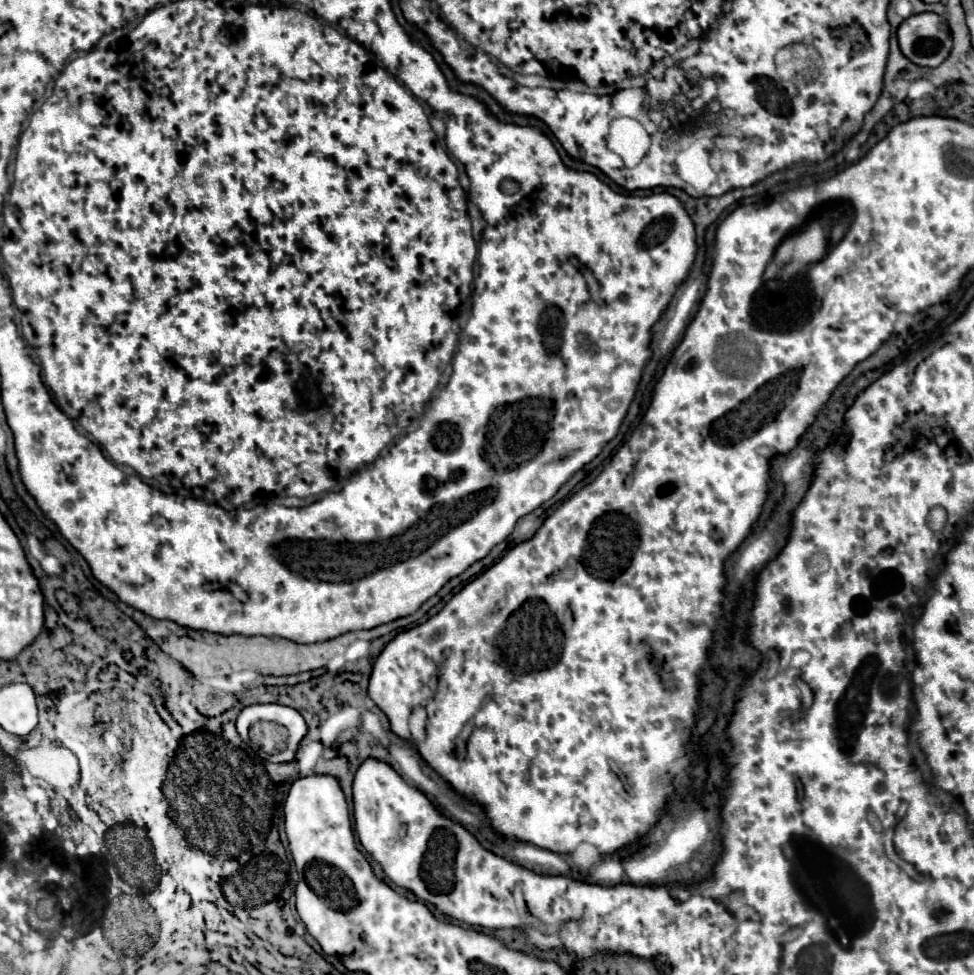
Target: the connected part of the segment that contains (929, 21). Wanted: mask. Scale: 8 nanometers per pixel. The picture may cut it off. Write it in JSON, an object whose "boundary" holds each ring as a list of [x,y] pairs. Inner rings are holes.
{"boundary":[[[920,13],[904,19],[896,35],[900,51],[920,67],[940,65],[952,49],[950,33],[936,13]]]}

